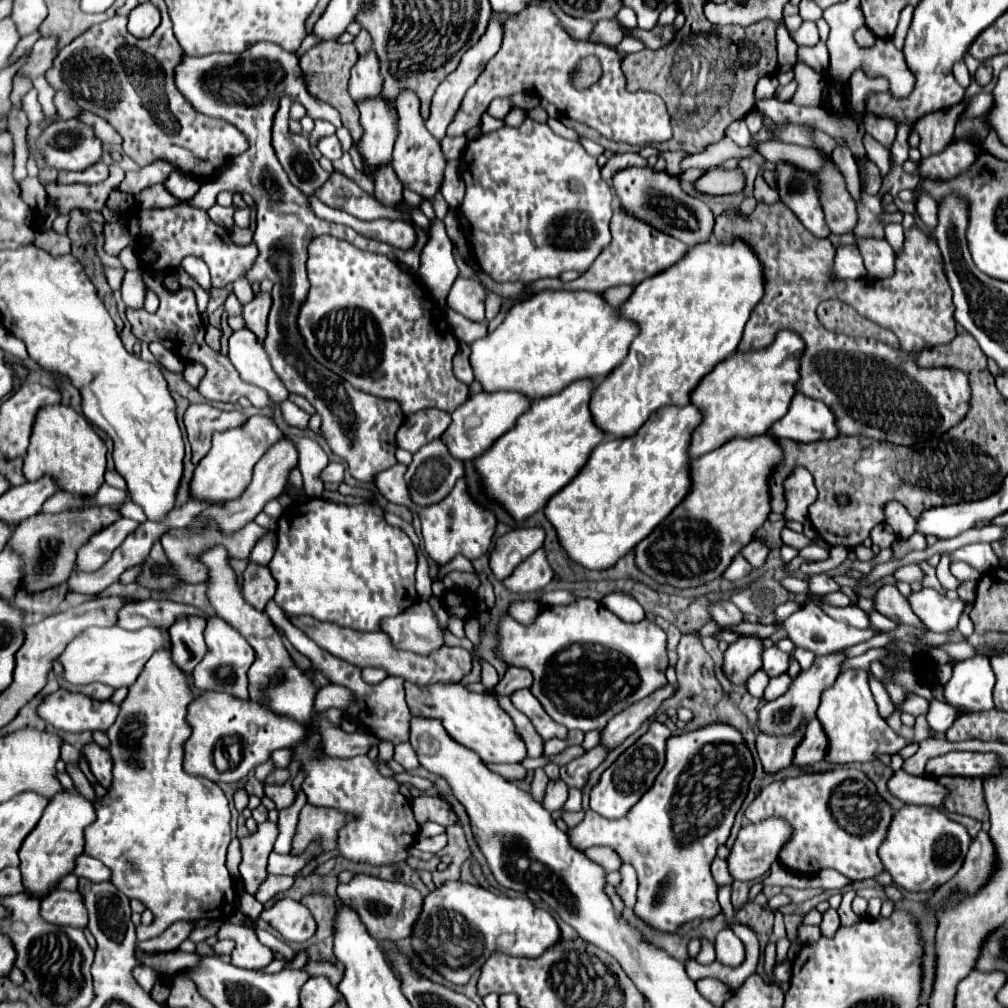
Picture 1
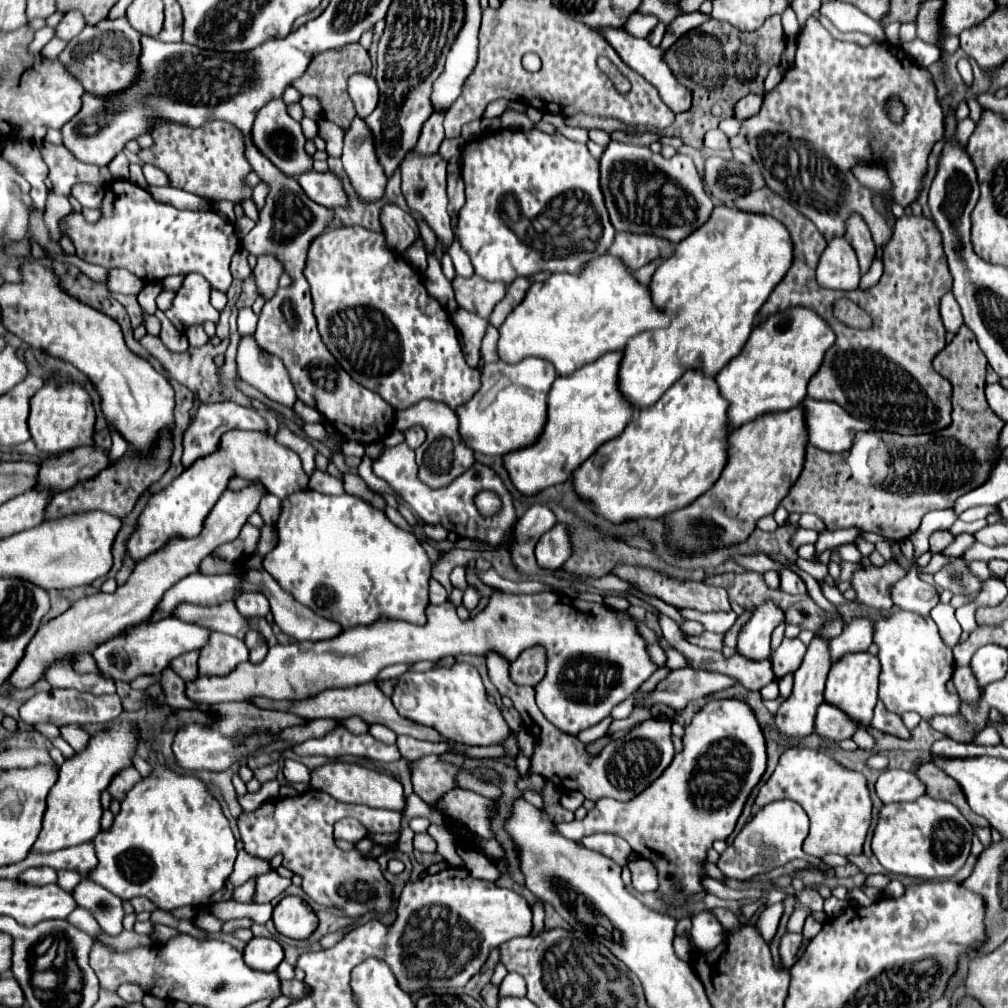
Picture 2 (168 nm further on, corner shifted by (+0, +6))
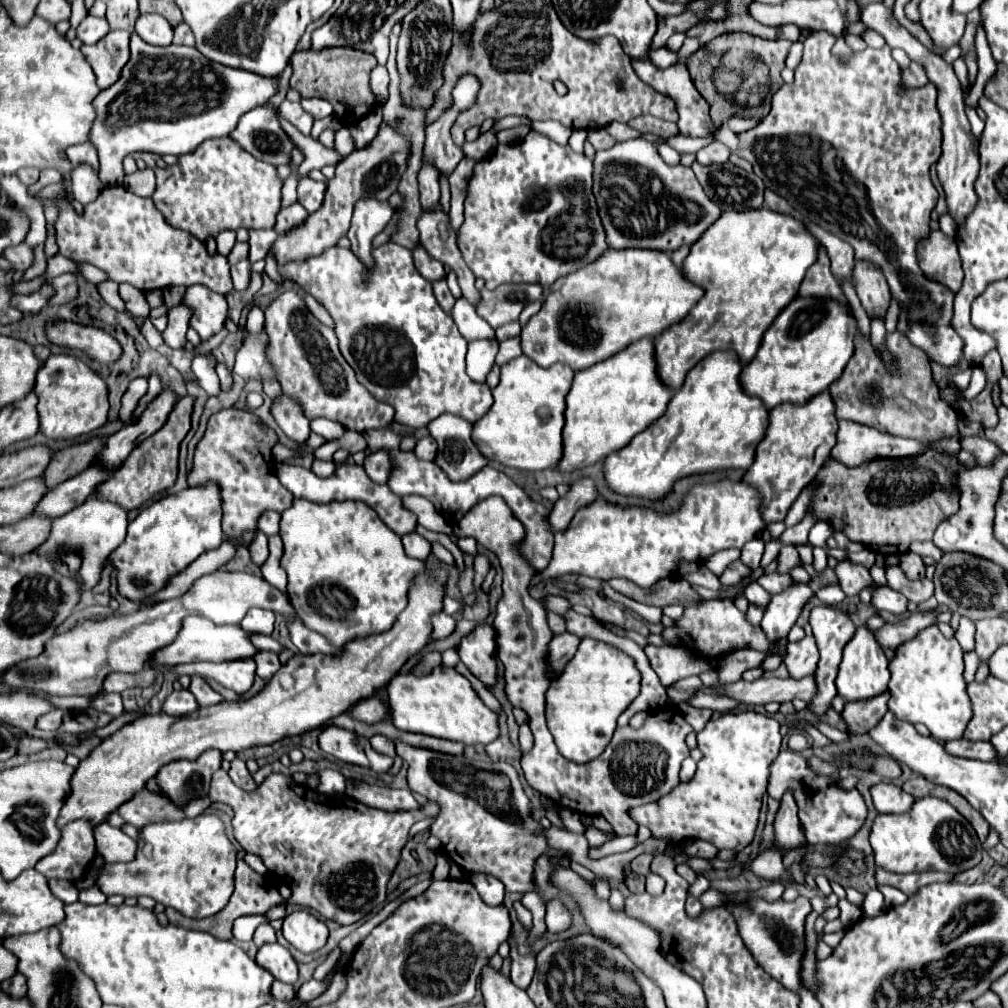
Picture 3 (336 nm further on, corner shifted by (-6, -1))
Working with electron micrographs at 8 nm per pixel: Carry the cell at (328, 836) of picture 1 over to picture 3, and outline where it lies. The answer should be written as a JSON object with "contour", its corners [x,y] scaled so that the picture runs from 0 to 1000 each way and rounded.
{"contour":[[[223,764],[211,768],[207,796],[223,796],[231,802],[233,833],[243,845],[259,849],[265,863],[289,881],[285,897],[314,903],[340,919],[356,915],[368,907],[368,901],[382,895],[382,881],[396,855],[406,821],[414,813],[436,808],[434,798],[428,796],[412,804],[384,806],[368,802],[344,788],[316,788],[283,768],[267,768],[261,778],[245,786],[233,780]]]}

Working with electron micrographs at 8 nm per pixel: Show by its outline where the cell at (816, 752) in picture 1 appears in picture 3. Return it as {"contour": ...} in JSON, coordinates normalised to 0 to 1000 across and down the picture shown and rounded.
{"contour":[[[880,687],[876,690],[868,690],[868,694],[852,694],[852,698],[840,698],[836,704],[836,712],[844,728],[858,728],[878,710],[878,706]]]}

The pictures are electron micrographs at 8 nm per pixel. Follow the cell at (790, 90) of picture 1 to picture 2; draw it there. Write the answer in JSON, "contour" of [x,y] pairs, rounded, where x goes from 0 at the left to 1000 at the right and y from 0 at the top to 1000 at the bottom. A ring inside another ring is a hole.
{"contour":[[[807,17],[801,19],[799,29],[793,33],[793,47],[787,66],[759,96],[755,110],[741,118],[737,124],[743,140],[747,140],[747,154],[751,154],[753,168],[765,189],[779,195],[793,211],[803,215],[803,219],[809,221],[809,225],[820,239],[836,233],[836,221],[842,211],[854,211],[864,227],[870,245],[876,245],[882,239],[884,229],[878,217],[864,203],[866,189],[854,186],[842,168],[850,158],[858,158],[862,164],[876,164],[888,184],[884,193],[898,205],[914,189],[914,178],[920,170],[920,154],[924,146],[936,138],[938,130],[936,110],[932,100],[928,98],[928,86],[922,72],[916,66],[908,64],[896,49],[880,43],[854,47],[848,43],[830,41]],[[882,94],[892,94],[900,106],[900,112],[892,124],[886,124],[878,114],[878,98]]]}

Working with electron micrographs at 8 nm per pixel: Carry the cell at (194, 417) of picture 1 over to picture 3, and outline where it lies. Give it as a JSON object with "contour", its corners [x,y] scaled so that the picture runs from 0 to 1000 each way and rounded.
{"contour":[[[227,405],[211,411],[205,429],[195,440],[188,482],[215,480],[221,504],[221,530],[237,534],[241,528],[255,526],[255,516],[261,508],[281,508],[289,502],[291,490],[281,484],[273,470],[269,442],[275,440],[275,431],[269,425],[259,425],[257,415],[247,407]]]}

